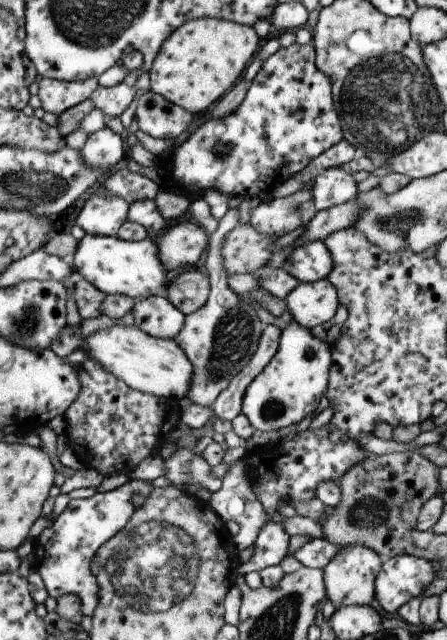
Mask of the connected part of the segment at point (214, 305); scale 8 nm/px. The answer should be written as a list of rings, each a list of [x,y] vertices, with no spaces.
[[[236,208],[227,209],[218,220],[215,232],[208,236],[200,264],[202,271],[207,273],[210,284],[206,301],[195,312],[184,315],[183,326],[173,338],[192,366],[190,388],[186,396],[199,406],[211,407],[217,394],[249,362],[265,326],[257,317],[250,301],[236,295],[226,283],[220,246],[226,234],[237,224],[237,216]]]

